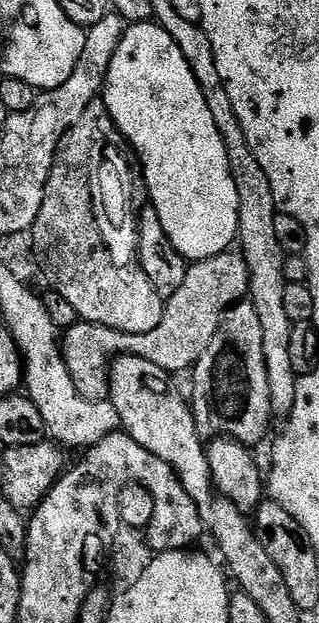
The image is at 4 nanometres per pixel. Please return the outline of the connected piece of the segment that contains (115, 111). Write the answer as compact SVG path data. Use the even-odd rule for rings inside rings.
M157 21L135 22L127 25L126 30L122 33L120 44L112 56L112 64L108 64L108 76L105 86L102 87L100 98L101 101L106 103L116 128L126 137L131 150L138 155L142 177L146 180L149 205L156 208L156 216L160 216L160 224L164 224L164 232L168 232L168 240L172 240L172 248L176 248L176 252L184 255L187 263L190 264L203 262L217 254L227 253L233 247L230 245L235 245L238 237L238 193L236 192L236 180L232 176L226 145L220 136L220 128L216 128L216 120L212 120L212 112L208 109L208 100L204 100L204 92L200 88L192 68L188 64L188 60L184 60L184 52L180 52L176 40L172 40L172 36L168 36L168 32L162 26L159 26Z

